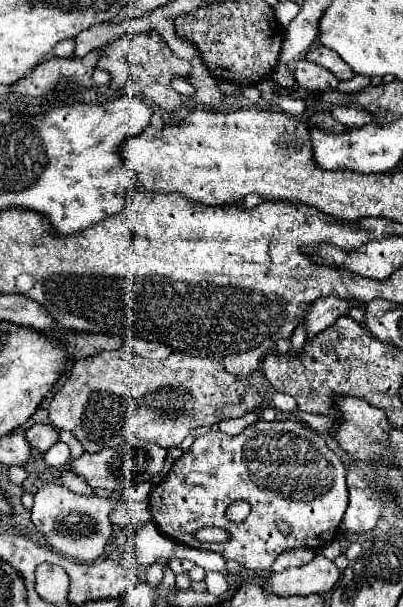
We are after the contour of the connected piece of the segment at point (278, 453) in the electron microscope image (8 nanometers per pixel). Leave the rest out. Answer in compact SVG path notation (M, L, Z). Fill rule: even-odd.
M299 419L285 421L257 421L249 425L239 435L227 435L221 431L211 431L195 439L189 451L185 451L167 473L167 479L159 485L163 493L153 493L149 501L151 519L159 531L187 547L207 547L209 551L221 553L225 559L239 561L245 569L251 571L269 571L275 559L297 547L323 549L329 545L337 533L347 509L347 485L345 485L345 465L331 451L317 431L303 425ZM235 501L247 501L251 505L251 513L243 523L231 523L225 519L225 511ZM275 521L287 521L291 525L291 533L283 535L277 529ZM201 527L221 527L231 533L229 543L201 543L195 539L195 531Z

